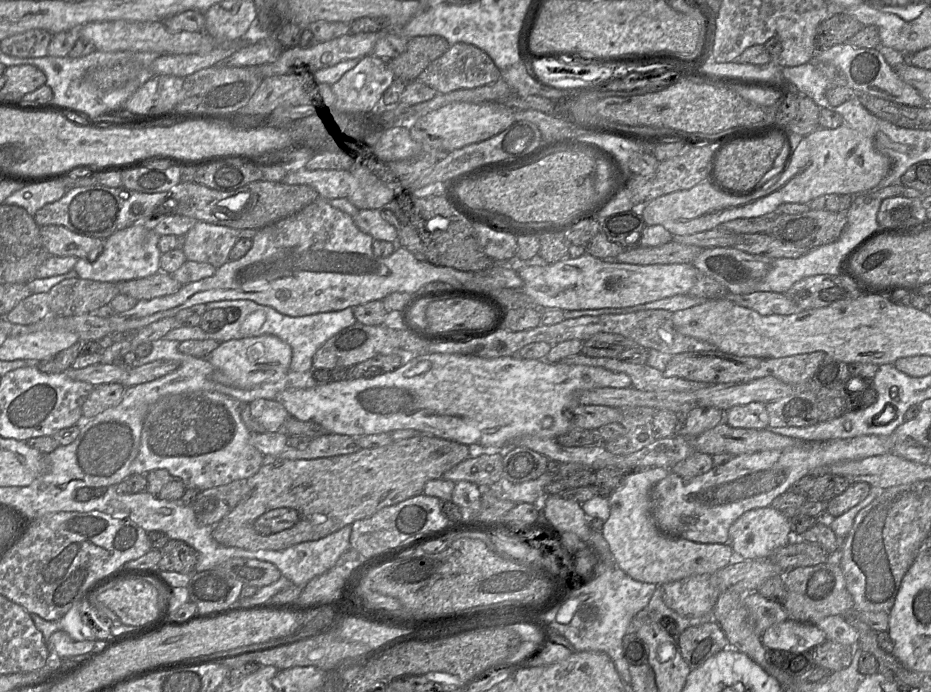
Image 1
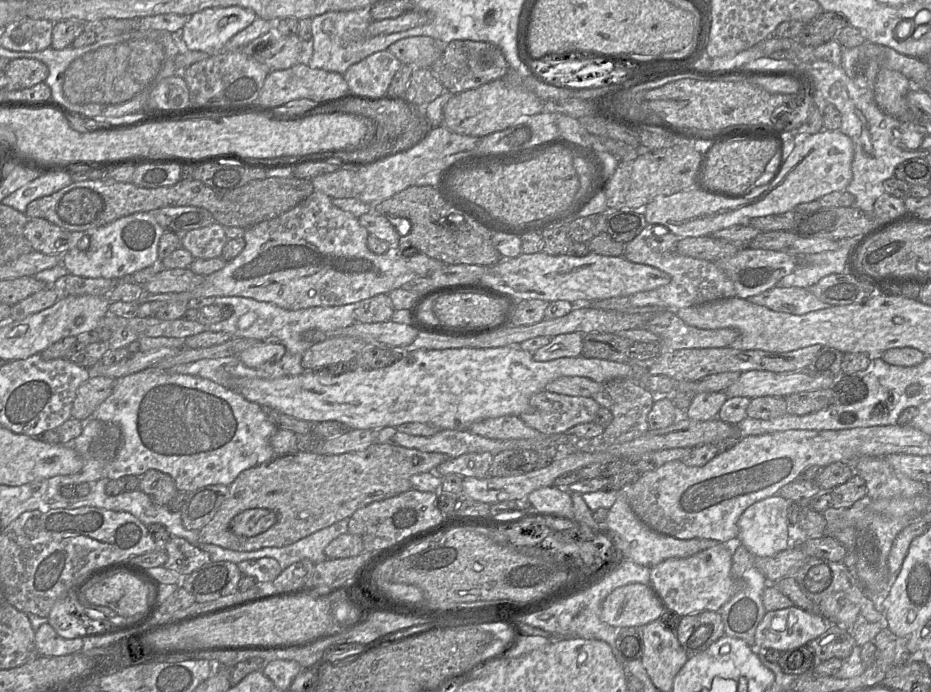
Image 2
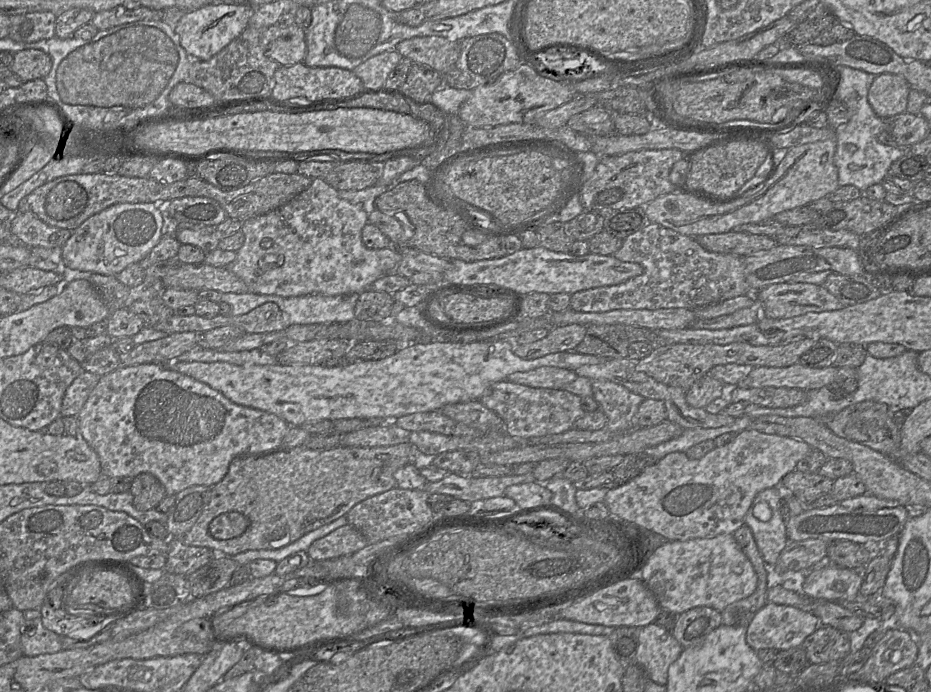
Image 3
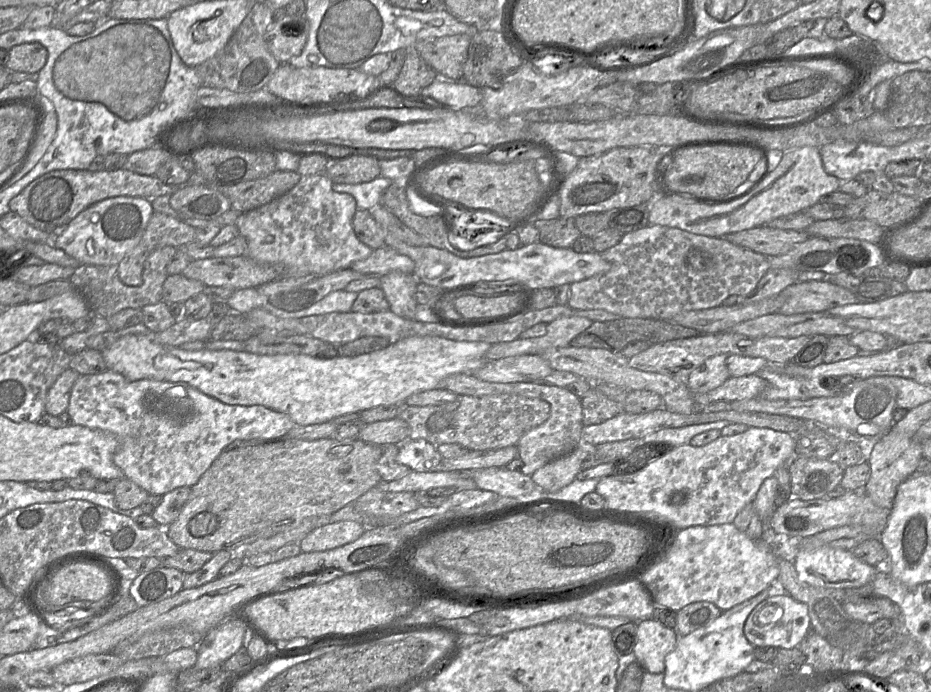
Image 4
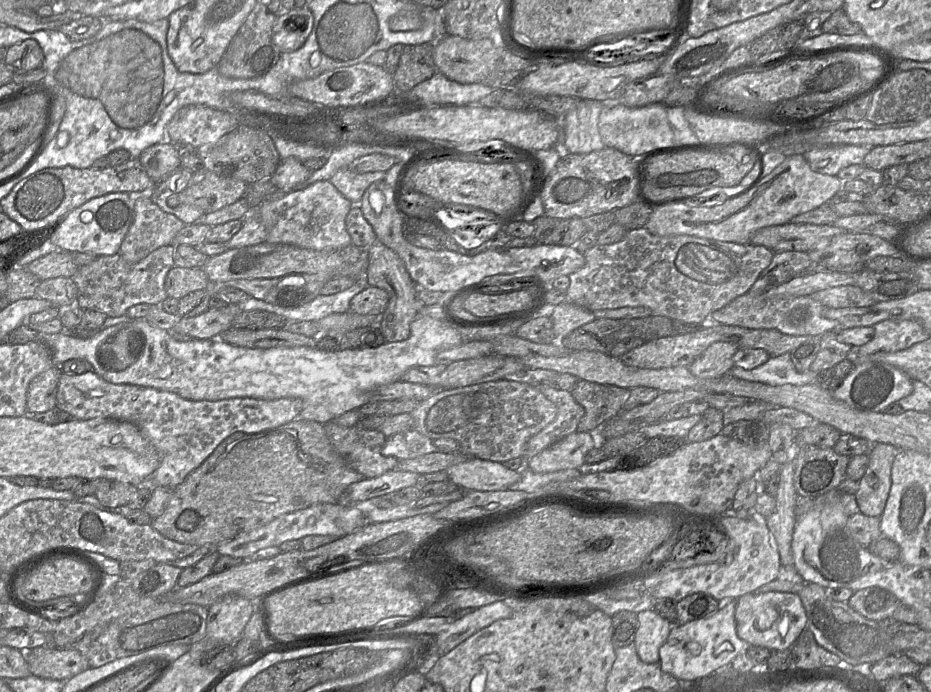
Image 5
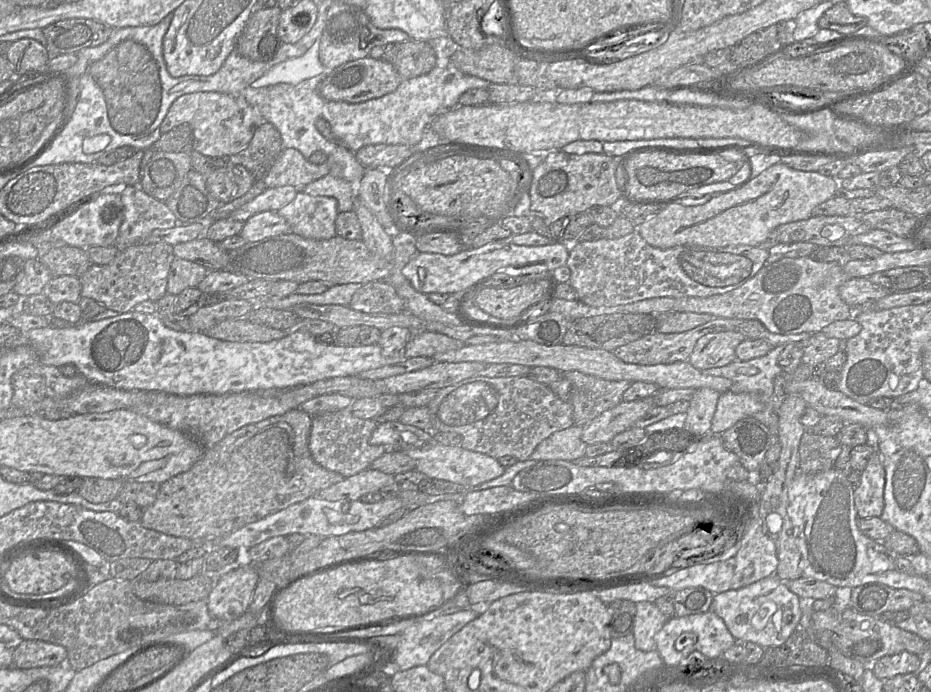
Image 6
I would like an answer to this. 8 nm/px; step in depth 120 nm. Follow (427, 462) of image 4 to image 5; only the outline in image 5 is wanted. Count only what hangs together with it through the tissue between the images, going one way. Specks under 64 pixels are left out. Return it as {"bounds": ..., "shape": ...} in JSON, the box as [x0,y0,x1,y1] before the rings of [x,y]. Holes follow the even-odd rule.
{"bounds":[382,429,436,460],"shape":[[[415,429],[387,437],[382,448],[383,455],[398,460],[412,459],[436,451],[433,440]]]}

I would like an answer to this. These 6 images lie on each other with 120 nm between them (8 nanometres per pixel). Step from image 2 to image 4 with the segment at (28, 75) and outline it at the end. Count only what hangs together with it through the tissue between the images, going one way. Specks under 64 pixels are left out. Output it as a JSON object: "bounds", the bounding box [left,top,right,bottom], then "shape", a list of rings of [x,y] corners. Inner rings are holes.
{"bounds":[6,42,47,75],"shape":[[[39,42],[24,43],[8,50],[6,68],[36,75],[46,64],[47,49]]]}

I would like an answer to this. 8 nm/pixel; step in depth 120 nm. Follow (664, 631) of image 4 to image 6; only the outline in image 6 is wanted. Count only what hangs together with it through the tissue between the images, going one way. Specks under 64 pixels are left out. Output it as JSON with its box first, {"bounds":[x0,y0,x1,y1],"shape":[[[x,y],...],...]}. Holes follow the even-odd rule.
{"bounds":[633,602,668,651],"shape":[[[654,602],[636,603],[633,634],[635,646],[642,651],[655,649],[655,634],[664,626],[668,618]]]}

